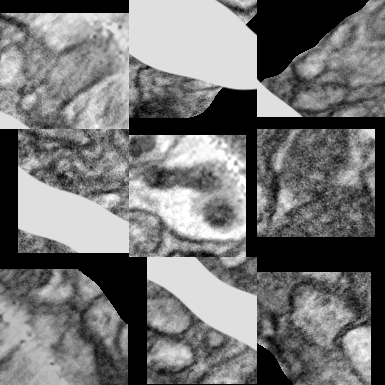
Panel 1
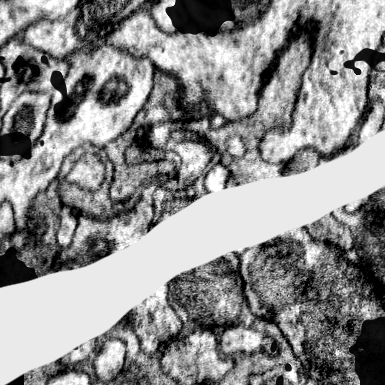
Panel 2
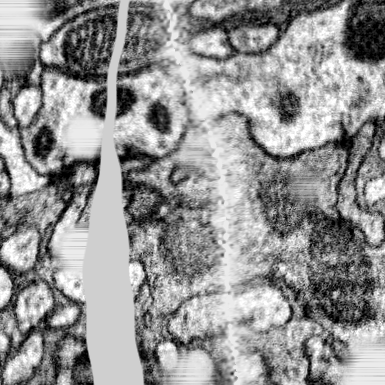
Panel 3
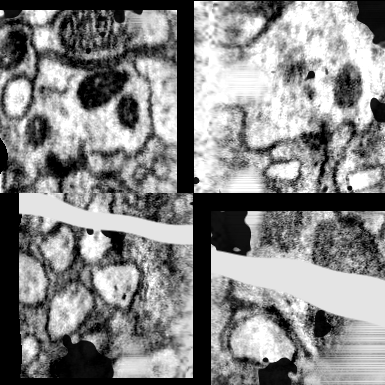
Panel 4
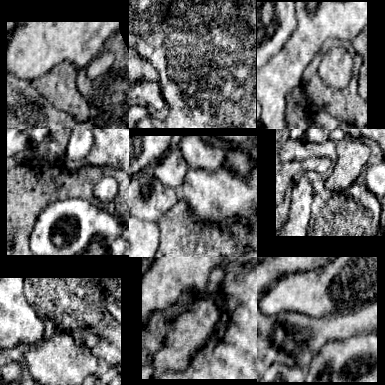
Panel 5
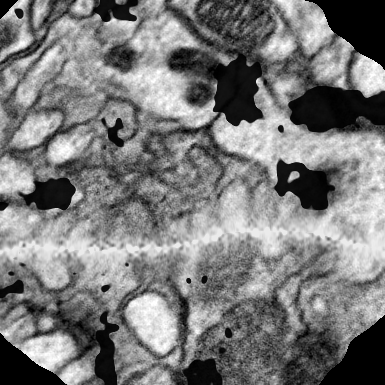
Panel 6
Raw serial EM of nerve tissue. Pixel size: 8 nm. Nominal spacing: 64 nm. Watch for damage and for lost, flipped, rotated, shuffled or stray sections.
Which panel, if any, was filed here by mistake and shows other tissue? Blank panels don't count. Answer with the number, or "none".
none

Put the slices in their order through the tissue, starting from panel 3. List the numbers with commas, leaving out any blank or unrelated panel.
3, 4, 6, 1, 2, 5

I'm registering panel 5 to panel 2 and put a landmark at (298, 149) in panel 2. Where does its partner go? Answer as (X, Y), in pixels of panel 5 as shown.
(56, 62)

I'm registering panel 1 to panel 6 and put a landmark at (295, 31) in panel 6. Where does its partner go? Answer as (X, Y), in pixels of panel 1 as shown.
(70, 285)

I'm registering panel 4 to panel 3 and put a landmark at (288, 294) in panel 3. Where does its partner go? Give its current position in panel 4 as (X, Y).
(289, 328)

